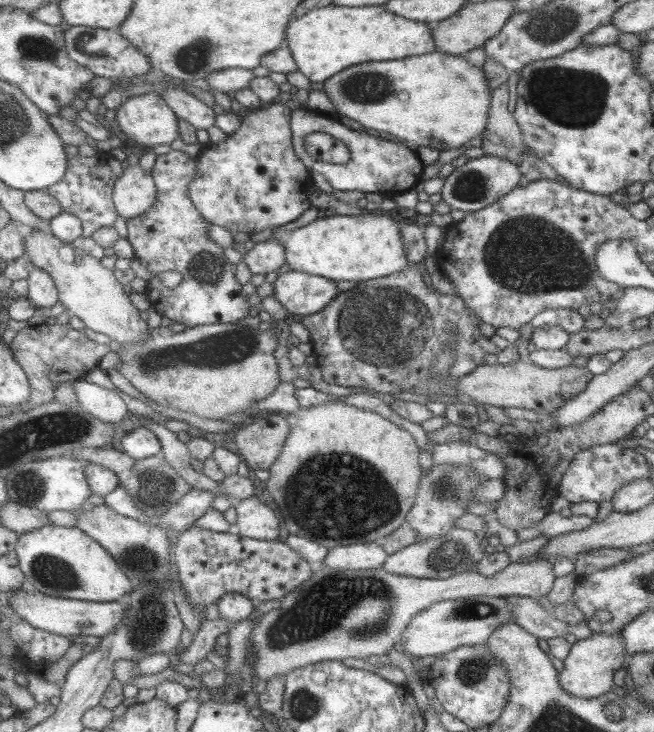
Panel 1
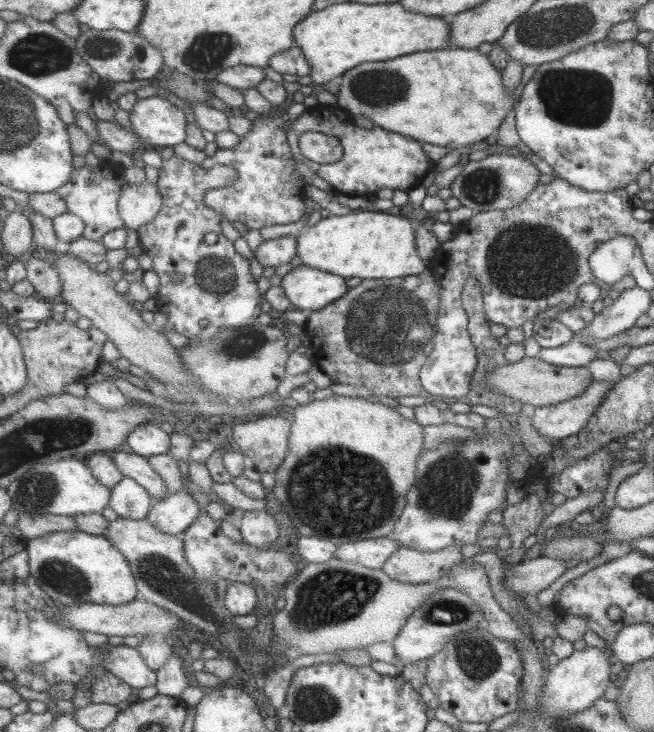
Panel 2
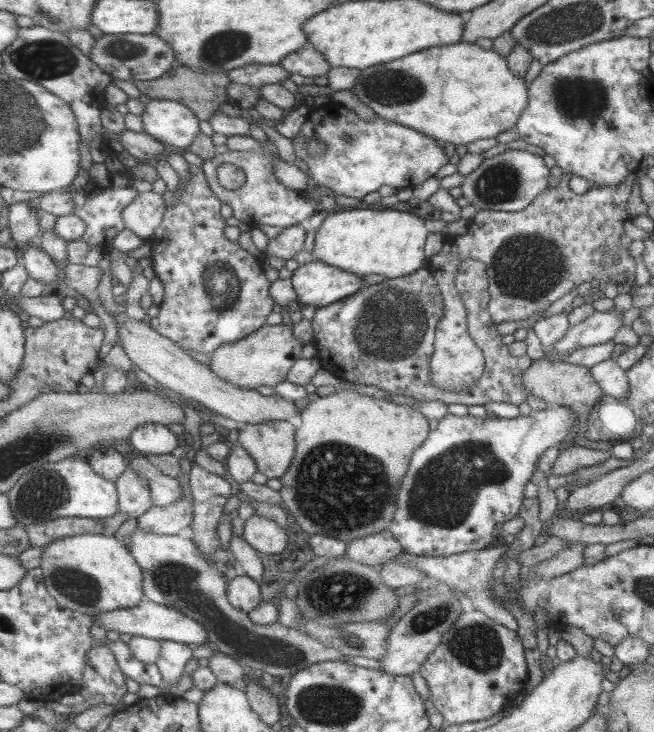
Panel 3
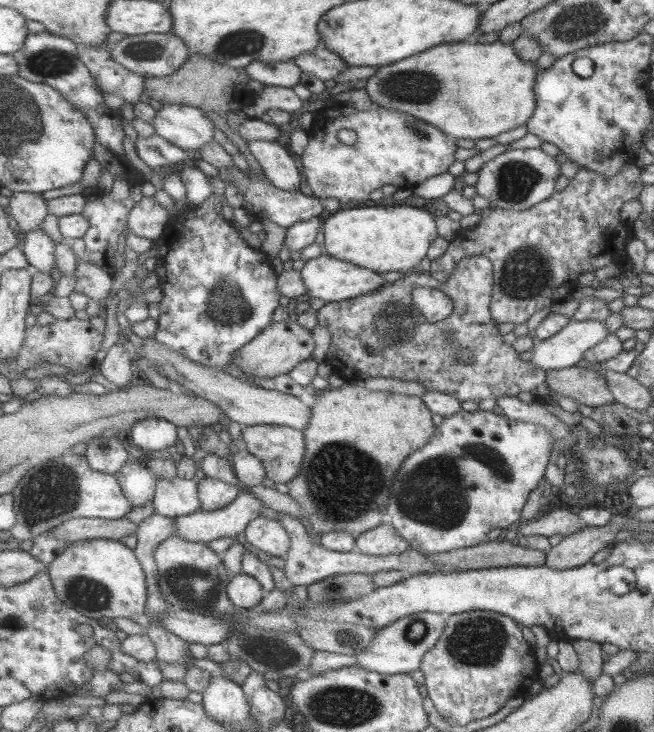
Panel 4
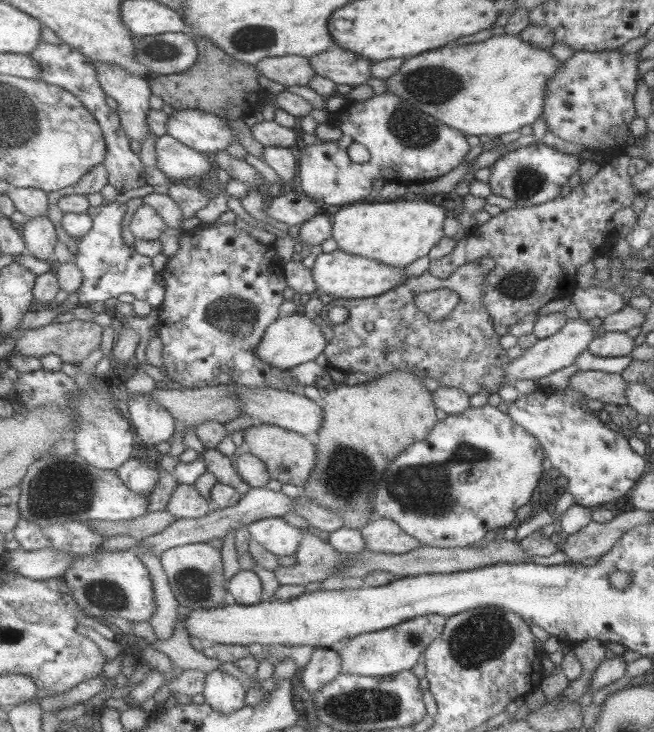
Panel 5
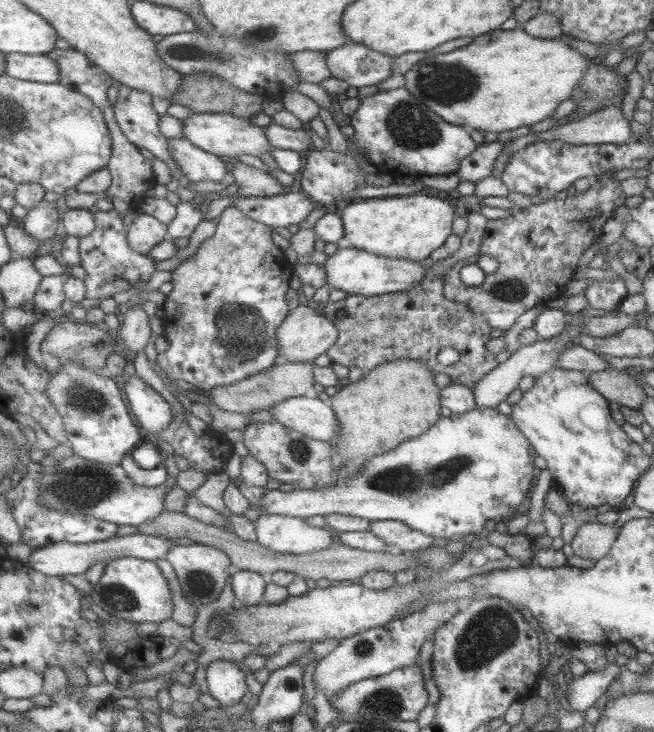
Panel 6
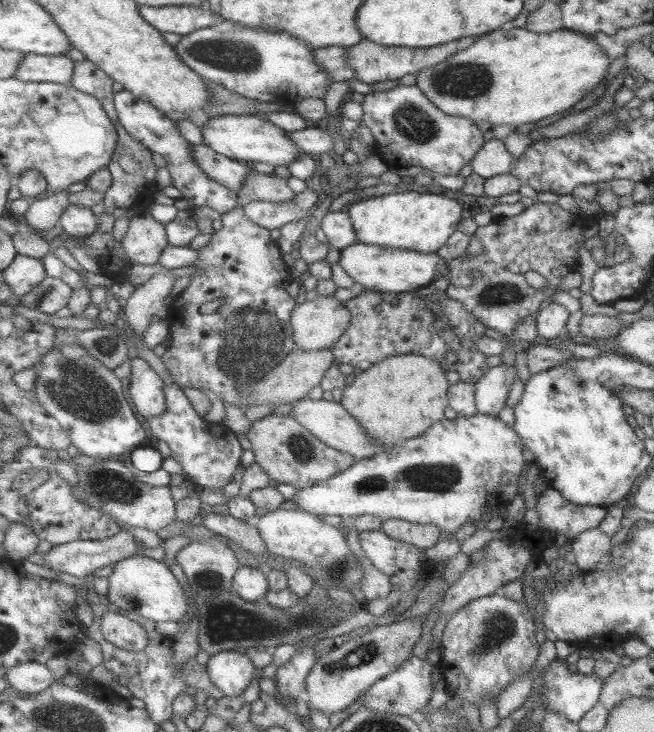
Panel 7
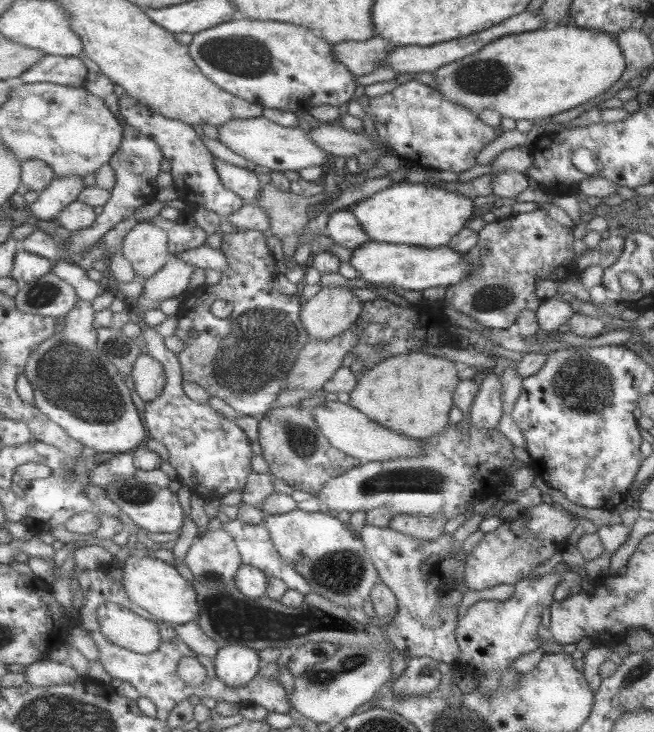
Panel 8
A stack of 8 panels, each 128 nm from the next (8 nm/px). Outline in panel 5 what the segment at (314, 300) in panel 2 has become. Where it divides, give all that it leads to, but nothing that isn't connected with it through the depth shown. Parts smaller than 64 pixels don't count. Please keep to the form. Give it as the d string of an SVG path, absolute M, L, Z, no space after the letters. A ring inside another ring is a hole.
M344 250L321 253L315 258L311 272L315 277L318 289L315 294L331 294L334 298L367 298L379 296L398 287L409 278L403 268L379 262L365 256L357 256Z

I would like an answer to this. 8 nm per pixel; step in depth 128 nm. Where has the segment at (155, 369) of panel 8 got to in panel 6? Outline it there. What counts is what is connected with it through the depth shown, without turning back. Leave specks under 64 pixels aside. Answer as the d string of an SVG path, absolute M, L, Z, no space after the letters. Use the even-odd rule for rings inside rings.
M134 375L126 379L123 389L131 405L131 411L143 430L146 430L150 439L155 439L174 420L171 404L155 392L149 384L145 384L139 376Z

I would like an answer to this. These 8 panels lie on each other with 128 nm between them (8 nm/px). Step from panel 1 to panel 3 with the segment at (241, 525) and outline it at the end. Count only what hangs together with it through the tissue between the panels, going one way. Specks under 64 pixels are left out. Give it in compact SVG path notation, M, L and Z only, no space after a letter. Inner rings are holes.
M251 515L244 525L244 539L262 555L279 554L287 546L288 530L261 515Z

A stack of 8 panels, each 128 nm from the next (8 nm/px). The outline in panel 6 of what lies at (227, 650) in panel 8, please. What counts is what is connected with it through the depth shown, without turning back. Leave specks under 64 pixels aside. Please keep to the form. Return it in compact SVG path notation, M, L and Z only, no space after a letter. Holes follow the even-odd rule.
M219 659L206 669L208 692L220 703L219 706L233 706L243 700L249 690L245 674L247 670L239 662Z

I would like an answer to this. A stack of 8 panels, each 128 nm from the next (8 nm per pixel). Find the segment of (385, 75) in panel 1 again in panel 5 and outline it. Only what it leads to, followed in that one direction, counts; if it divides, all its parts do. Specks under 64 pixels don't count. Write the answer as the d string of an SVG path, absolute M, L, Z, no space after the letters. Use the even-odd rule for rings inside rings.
M491 34L488 39L477 43L465 43L462 45L449 43L443 48L433 49L410 57L393 76L386 79L386 90L395 96L400 96L403 100L410 102L415 108L442 120L447 126L463 132L465 135L474 135L476 137L487 135L489 138L492 138L510 132L519 132L523 126L527 124L530 125L537 120L537 117L541 115L544 110L545 86L561 68L562 62L555 61L549 54L549 49L537 48L533 44L530 44L529 41L523 40L520 34Z

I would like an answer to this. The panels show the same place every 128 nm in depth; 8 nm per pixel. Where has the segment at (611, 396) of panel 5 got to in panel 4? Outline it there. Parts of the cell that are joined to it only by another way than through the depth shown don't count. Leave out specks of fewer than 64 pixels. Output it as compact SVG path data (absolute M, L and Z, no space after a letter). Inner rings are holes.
M579 366L549 370L547 386L550 394L561 394L579 403L583 409L609 407L614 403L605 379L597 372L579 368Z

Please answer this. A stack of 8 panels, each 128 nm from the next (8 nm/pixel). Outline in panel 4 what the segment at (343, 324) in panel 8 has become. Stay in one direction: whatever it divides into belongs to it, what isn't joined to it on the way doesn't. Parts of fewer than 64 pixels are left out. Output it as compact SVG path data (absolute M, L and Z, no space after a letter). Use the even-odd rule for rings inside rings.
M286 319L271 323L262 335L255 337L253 342L241 348L235 354L235 365L241 372L253 378L276 378L290 374L305 360L312 359L313 350L315 350L315 340L311 336L311 331L297 322Z

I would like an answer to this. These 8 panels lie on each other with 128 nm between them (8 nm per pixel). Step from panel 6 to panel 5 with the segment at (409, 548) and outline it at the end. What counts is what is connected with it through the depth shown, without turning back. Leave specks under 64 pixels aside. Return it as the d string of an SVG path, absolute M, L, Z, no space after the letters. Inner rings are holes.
M375 517L361 527L366 548L371 552L404 553L422 546L421 541L407 534L391 518Z

